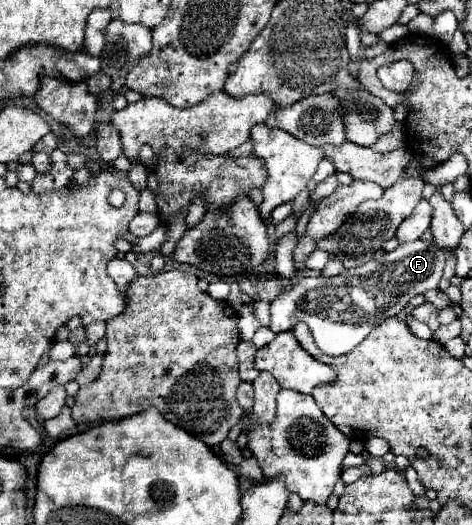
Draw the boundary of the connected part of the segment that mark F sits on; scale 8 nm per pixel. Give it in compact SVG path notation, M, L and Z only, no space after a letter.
M411 241L387 253L381 261L367 261L337 277L305 277L271 303L271 329L291 331L299 321L311 327L315 343L327 355L343 355L359 345L379 321L397 315L411 297L437 289L449 249L435 241Z

